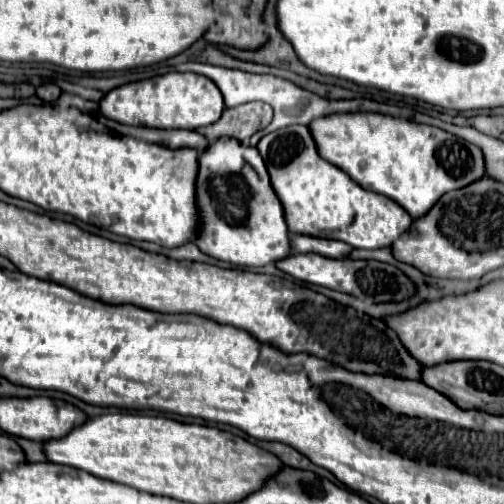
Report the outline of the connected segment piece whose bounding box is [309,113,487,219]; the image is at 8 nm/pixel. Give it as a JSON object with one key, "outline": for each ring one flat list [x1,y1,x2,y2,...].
{"outline":[[341,113,319,117,309,129,323,159,343,169,363,189,393,199,413,219,423,217,447,191,487,177,483,151,439,127,379,113]]}

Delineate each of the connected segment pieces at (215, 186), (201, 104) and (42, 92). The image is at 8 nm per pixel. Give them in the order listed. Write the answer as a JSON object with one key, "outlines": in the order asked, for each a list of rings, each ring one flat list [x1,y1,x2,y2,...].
{"outlines":[[[217,139,199,155,199,177,197,177,197,199,201,211,201,237,195,241,197,247,219,261,245,267,265,267,277,263,291,255,291,237,285,221,285,211,275,195,267,167,257,151,257,147,243,145,235,139]],[[167,73,145,81,135,81,109,91,99,101,99,113,105,119,151,129,199,129,215,123,223,113,223,95,217,85,195,73]],[[41,85,37,89,37,97,43,99,45,103,55,103,59,99,59,95,61,95,61,89,57,85]]]}

